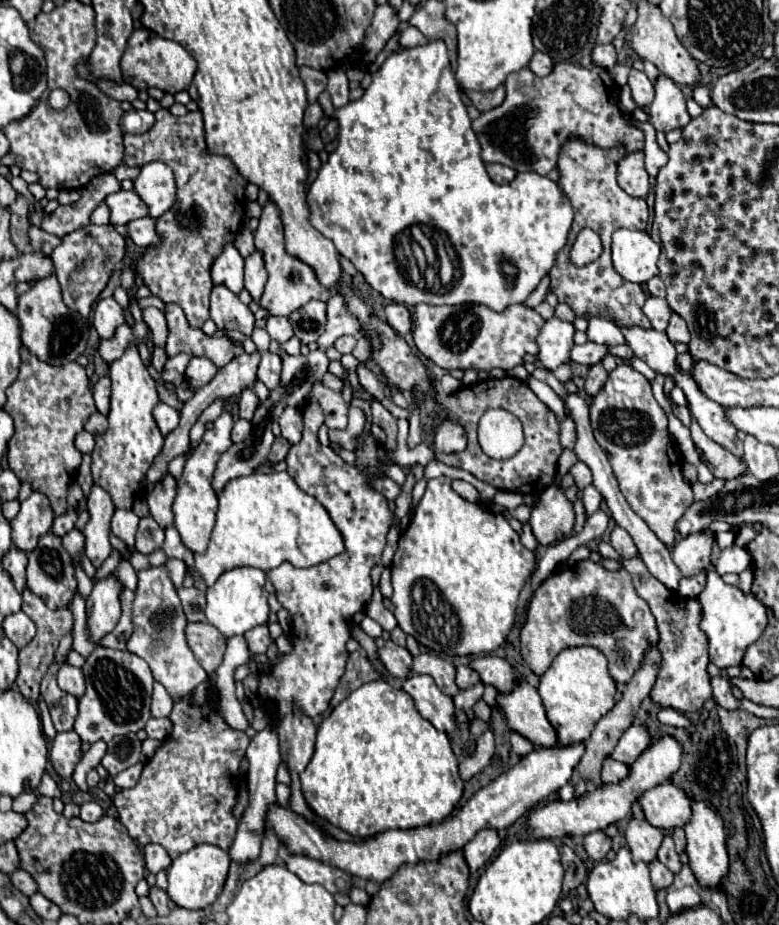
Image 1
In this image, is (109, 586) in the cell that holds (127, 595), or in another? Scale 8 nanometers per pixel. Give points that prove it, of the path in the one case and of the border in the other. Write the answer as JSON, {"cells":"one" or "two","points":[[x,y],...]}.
{"cells":"two","points":[[97,644],[100,642],[100,639],[104,638],[104,635],[107,635],[116,628],[121,617],[120,595],[125,588]]}

